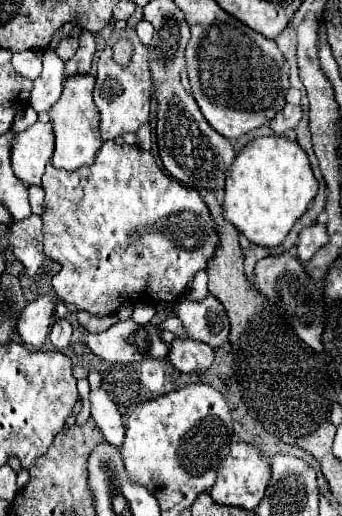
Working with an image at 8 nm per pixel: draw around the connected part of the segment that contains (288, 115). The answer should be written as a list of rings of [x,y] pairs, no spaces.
[[[285,105],[283,111],[279,111],[271,123],[271,129],[277,133],[277,135],[285,135],[289,129],[295,129],[297,123],[301,121],[303,117],[303,109],[301,105]]]

